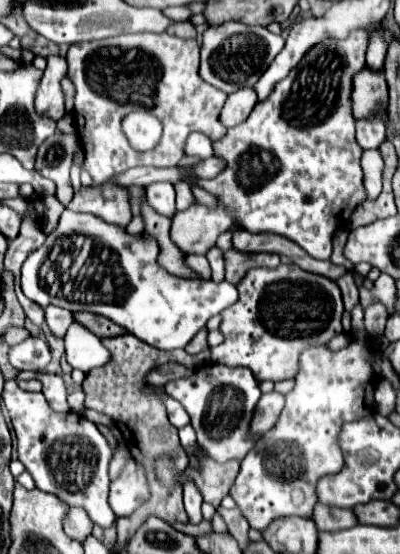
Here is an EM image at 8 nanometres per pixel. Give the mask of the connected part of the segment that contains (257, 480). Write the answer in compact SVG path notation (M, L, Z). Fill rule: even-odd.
M367 340L351 342L337 352L321 344L307 348L303 356L299 356L295 388L285 396L285 408L277 424L265 432L259 444L245 456L231 488L231 496L251 528L265 530L281 516L311 516L317 502L317 480L343 468L343 452L339 448L341 426L375 412L373 392L377 378L369 362L375 352L375 340ZM299 450L303 450L303 454Z

